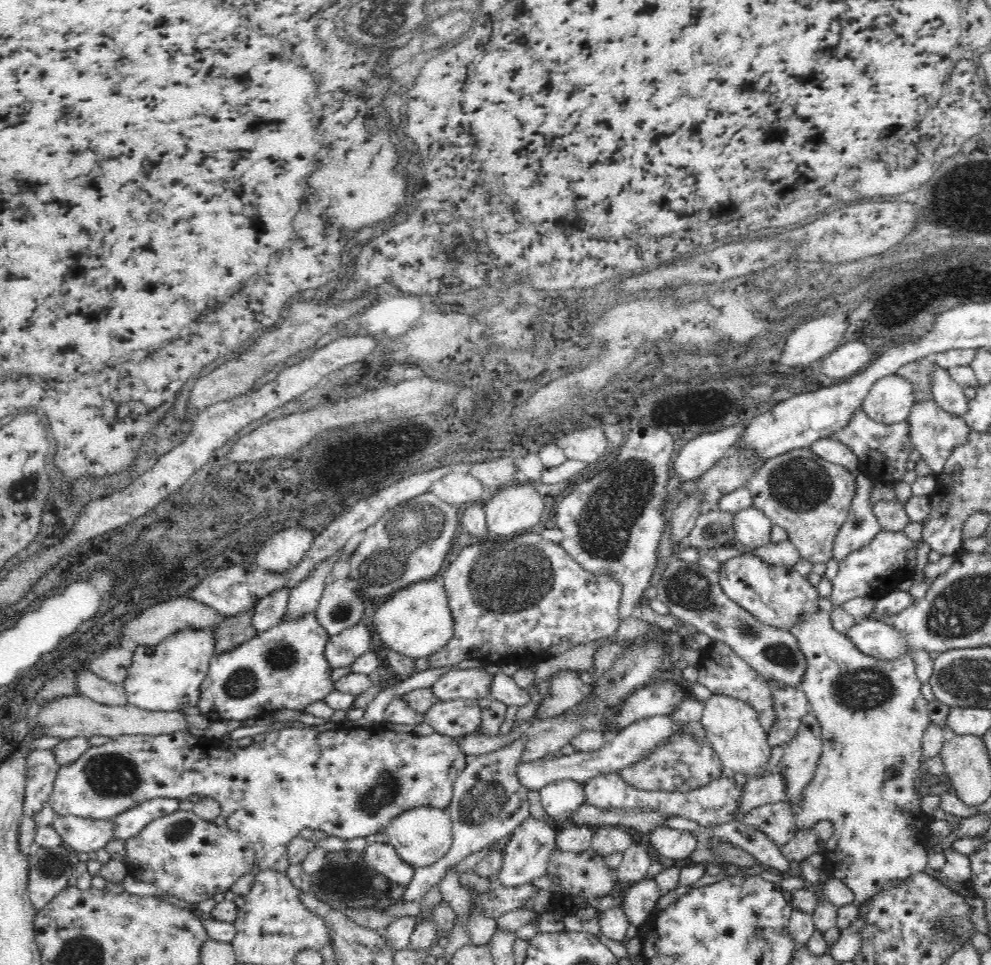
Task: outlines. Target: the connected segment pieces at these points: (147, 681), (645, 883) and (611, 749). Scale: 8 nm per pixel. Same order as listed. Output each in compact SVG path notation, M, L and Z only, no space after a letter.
M212 629L179 630L155 646L133 646L132 664L123 680L128 703L146 711L187 712L199 704L200 686L215 655Z
M644 878L631 886L626 892L620 905L629 920L640 929L660 898L661 892L654 878Z
M650 716L649 718L634 722L630 727L623 728L616 736L611 736L608 742L595 752L579 752L564 756L556 755L550 760L539 759L535 762L518 763L517 776L520 783L529 792L539 792L548 784L560 782L560 780L574 780L580 784L590 781L593 777L603 773L620 772L628 769L632 764L644 761L657 747L667 742L672 736L686 733L692 735L700 745L707 741L707 735L701 722L690 722L690 724L679 724L670 716Z

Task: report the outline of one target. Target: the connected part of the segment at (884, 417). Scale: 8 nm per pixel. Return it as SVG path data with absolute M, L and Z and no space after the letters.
M887 376L872 386L862 410L874 422L896 424L907 420L914 404L913 384L900 376Z

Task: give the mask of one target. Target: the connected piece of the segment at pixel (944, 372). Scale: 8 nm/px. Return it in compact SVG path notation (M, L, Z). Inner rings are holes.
M936 364L931 372L931 387L934 401L945 412L962 417L968 412L970 400L964 395L963 386L952 379L947 368Z

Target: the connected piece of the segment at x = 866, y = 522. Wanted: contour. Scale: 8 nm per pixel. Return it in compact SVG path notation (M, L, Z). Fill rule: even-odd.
M862 472L856 474L856 494L853 496L846 522L838 531L832 551L832 557L837 562L869 544L882 530L869 501L874 483Z

